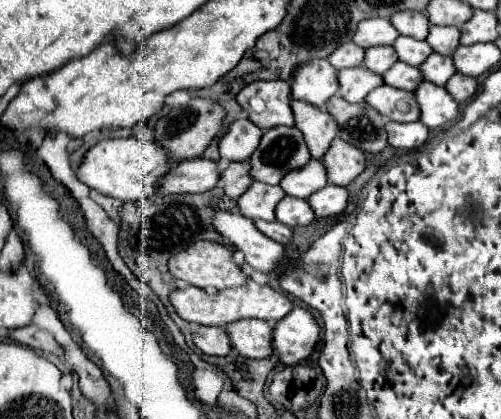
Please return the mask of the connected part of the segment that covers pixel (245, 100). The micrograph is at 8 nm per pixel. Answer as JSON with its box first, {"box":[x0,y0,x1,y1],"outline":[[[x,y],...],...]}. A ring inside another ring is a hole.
{"box":[237,80,295,130],"outline":[[[283,80],[251,82],[237,94],[237,102],[247,112],[249,120],[263,130],[295,124],[289,84]]]}

